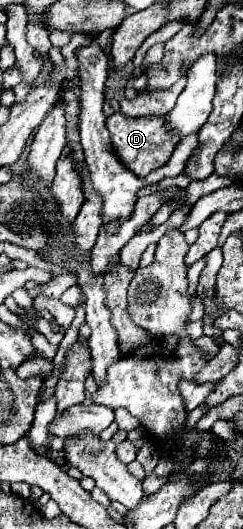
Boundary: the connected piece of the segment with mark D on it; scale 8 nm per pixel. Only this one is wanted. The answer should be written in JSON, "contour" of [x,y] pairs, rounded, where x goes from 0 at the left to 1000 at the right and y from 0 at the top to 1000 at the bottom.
{"contour":[[[473,212],[465,219],[449,219],[440,227],[440,242],[457,250],[457,265],[473,276],[481,295],[498,299],[498,306],[556,329],[572,329],[572,336],[605,333],[621,321],[663,318],[712,291],[712,284],[728,280],[737,268],[720,268],[720,261],[704,261],[704,253],[687,253],[687,246],[671,246],[671,223],[679,219],[597,219],[597,223],[514,223],[506,212]]]}

